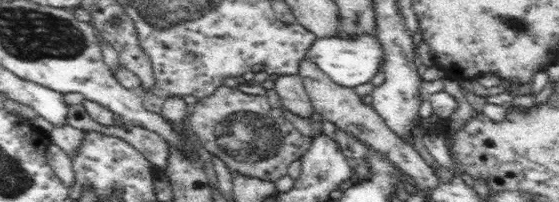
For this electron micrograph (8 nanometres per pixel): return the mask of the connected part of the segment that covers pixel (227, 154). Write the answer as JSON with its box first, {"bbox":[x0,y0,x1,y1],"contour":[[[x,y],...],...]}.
{"bbox":[186,86,311,183],"contour":[[[219,86],[210,96],[192,104],[192,114],[186,118],[186,127],[208,152],[215,153],[223,160],[229,172],[274,183],[288,175],[288,166],[300,159],[311,143],[310,136],[303,135],[289,120],[283,118],[281,111],[272,107],[264,95],[246,94],[237,86]]]}

